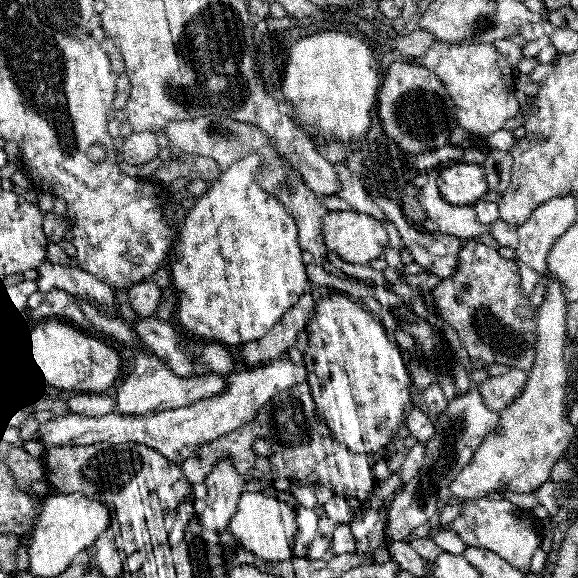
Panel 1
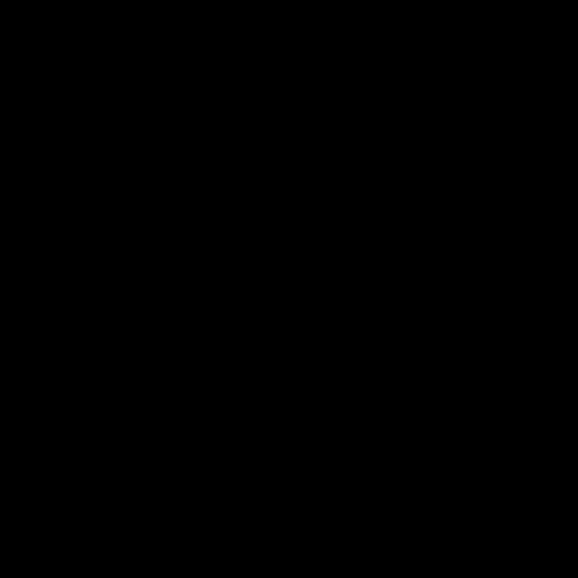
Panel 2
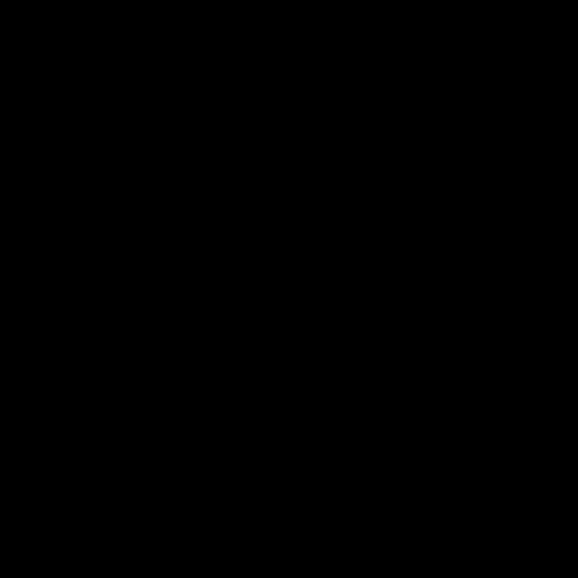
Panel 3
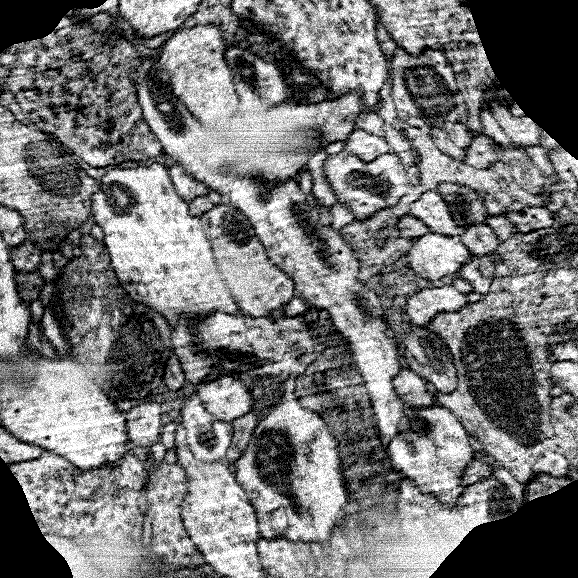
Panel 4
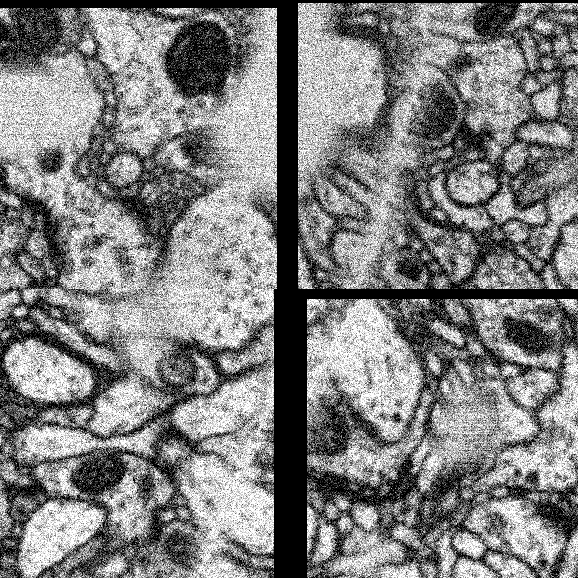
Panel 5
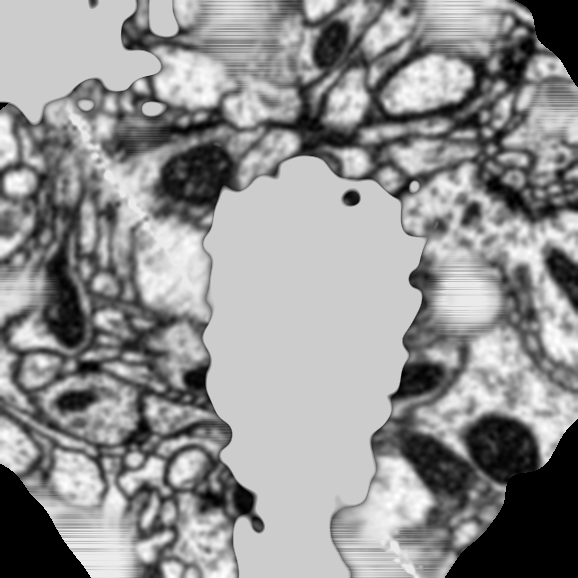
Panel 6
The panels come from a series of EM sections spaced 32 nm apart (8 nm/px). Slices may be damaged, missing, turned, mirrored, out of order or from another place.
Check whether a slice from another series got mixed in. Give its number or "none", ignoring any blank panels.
4

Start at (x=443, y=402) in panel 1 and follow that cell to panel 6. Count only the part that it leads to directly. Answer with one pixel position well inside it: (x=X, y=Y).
(x=191, y=365)

